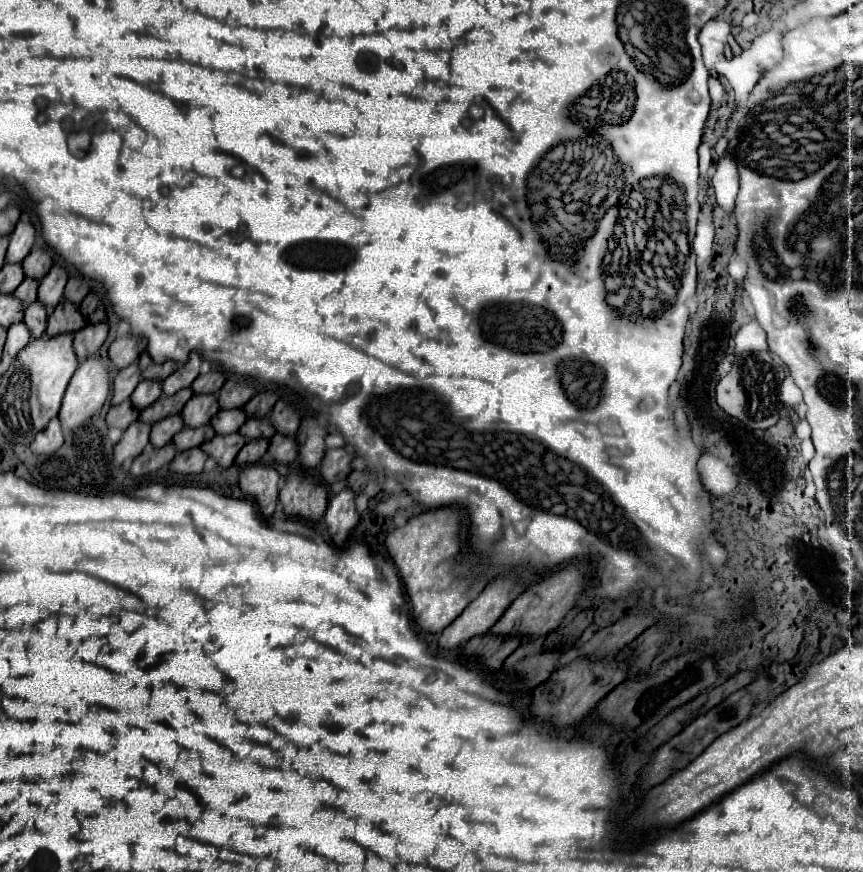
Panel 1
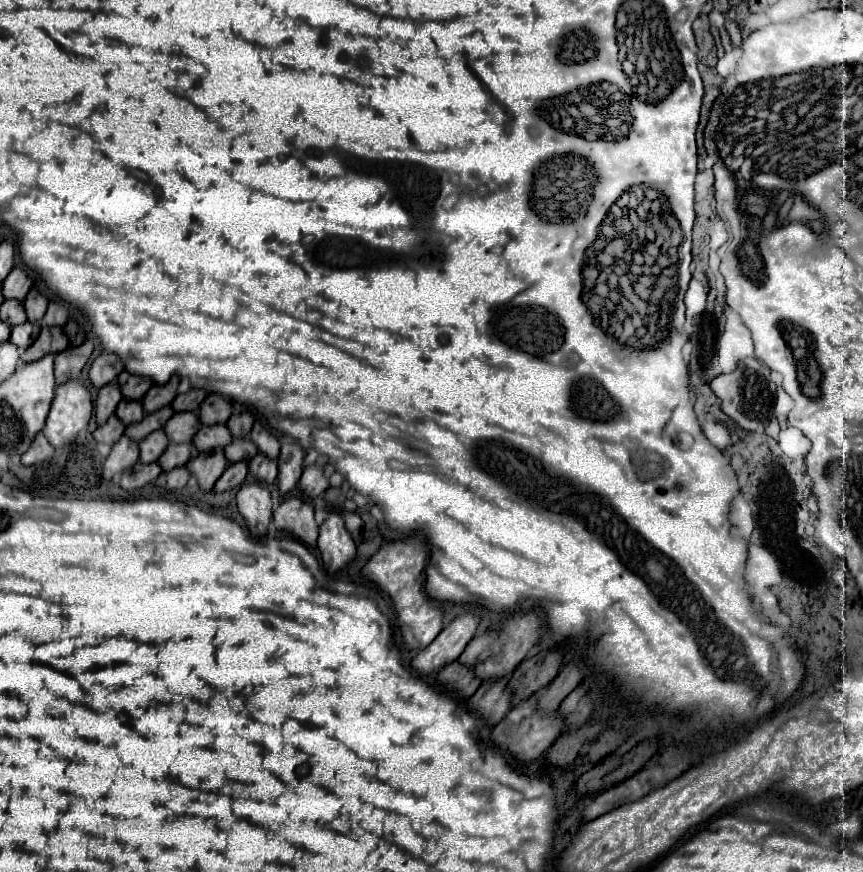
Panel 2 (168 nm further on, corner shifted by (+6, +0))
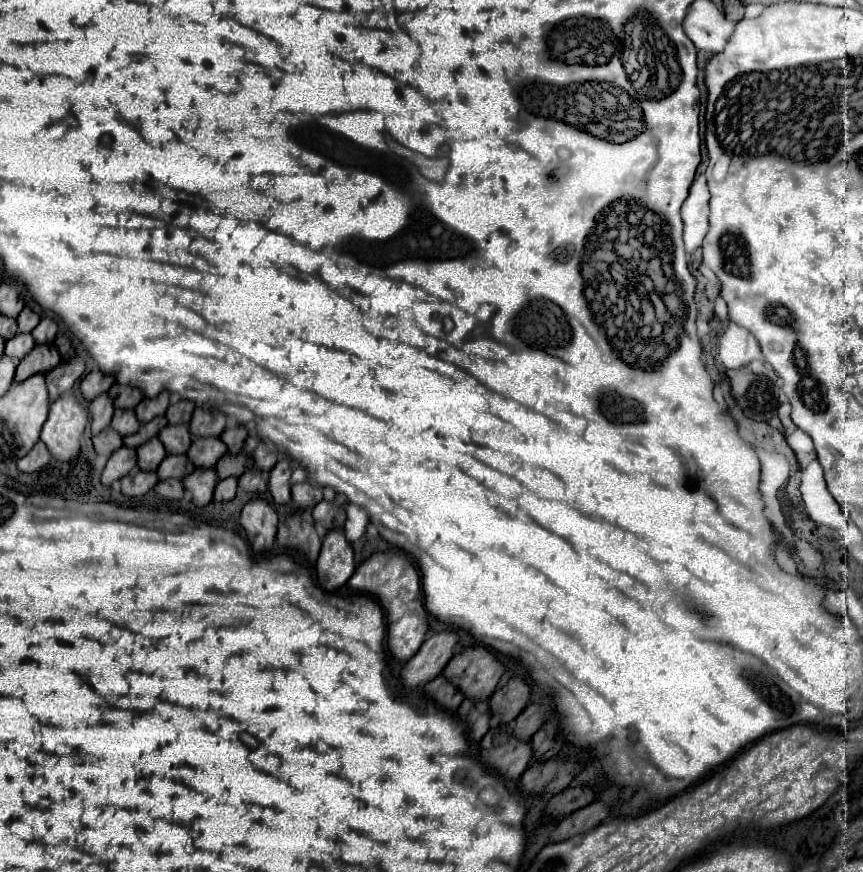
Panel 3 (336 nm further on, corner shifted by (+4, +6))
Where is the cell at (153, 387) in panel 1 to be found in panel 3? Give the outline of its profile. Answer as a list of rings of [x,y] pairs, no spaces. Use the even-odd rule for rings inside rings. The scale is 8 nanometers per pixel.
[[[116,408],[116,414],[114,414],[114,418],[112,418],[112,428],[114,428],[120,436],[134,434],[134,432],[140,428],[140,420],[136,418],[134,410]]]

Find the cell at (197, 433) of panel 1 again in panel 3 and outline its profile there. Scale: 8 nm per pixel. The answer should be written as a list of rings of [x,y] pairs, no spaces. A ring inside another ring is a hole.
[[[168,454],[156,472],[158,472],[160,480],[184,478],[188,474],[188,456],[186,454]]]

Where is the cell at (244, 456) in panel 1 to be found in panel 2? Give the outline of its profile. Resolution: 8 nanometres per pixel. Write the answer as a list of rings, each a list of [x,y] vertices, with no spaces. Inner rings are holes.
[[[238,462],[238,464],[230,464],[224,472],[224,476],[218,480],[218,484],[214,486],[214,492],[226,492],[226,490],[232,490],[232,488],[238,488],[242,486],[244,478],[248,474],[248,466],[246,462]]]

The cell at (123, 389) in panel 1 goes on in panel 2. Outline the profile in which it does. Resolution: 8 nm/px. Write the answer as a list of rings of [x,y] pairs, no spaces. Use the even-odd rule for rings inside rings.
[[[108,384],[98,390],[98,398],[96,398],[96,424],[98,426],[106,424],[106,420],[114,414],[120,400],[122,400],[122,394],[116,384]]]

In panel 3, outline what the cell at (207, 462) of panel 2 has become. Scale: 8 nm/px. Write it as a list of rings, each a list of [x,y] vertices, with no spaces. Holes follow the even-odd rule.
[[[216,468],[212,470],[194,470],[190,476],[184,478],[186,490],[192,492],[192,500],[196,506],[204,506],[212,500],[212,492],[216,488],[218,474]]]

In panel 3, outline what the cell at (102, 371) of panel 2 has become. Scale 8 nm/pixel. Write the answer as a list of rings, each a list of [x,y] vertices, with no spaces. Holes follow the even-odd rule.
[[[92,370],[92,372],[82,380],[80,390],[82,390],[82,394],[84,394],[86,400],[92,400],[92,398],[108,392],[108,388],[114,384],[114,380],[116,380],[114,376],[108,376],[108,374],[100,372],[100,370]]]

